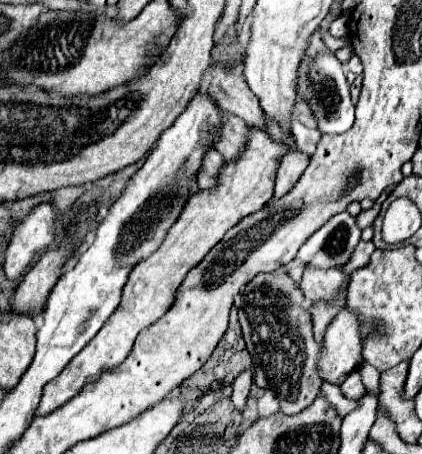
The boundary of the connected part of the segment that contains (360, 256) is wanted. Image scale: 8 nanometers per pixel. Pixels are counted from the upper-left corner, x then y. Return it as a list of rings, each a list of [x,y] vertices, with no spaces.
[[[360,241],[360,243],[356,245],[356,251],[352,251],[352,259],[342,267],[344,273],[350,277],[352,271],[364,267],[364,265],[368,263],[372,251],[374,251],[374,243],[372,243],[372,241]]]

